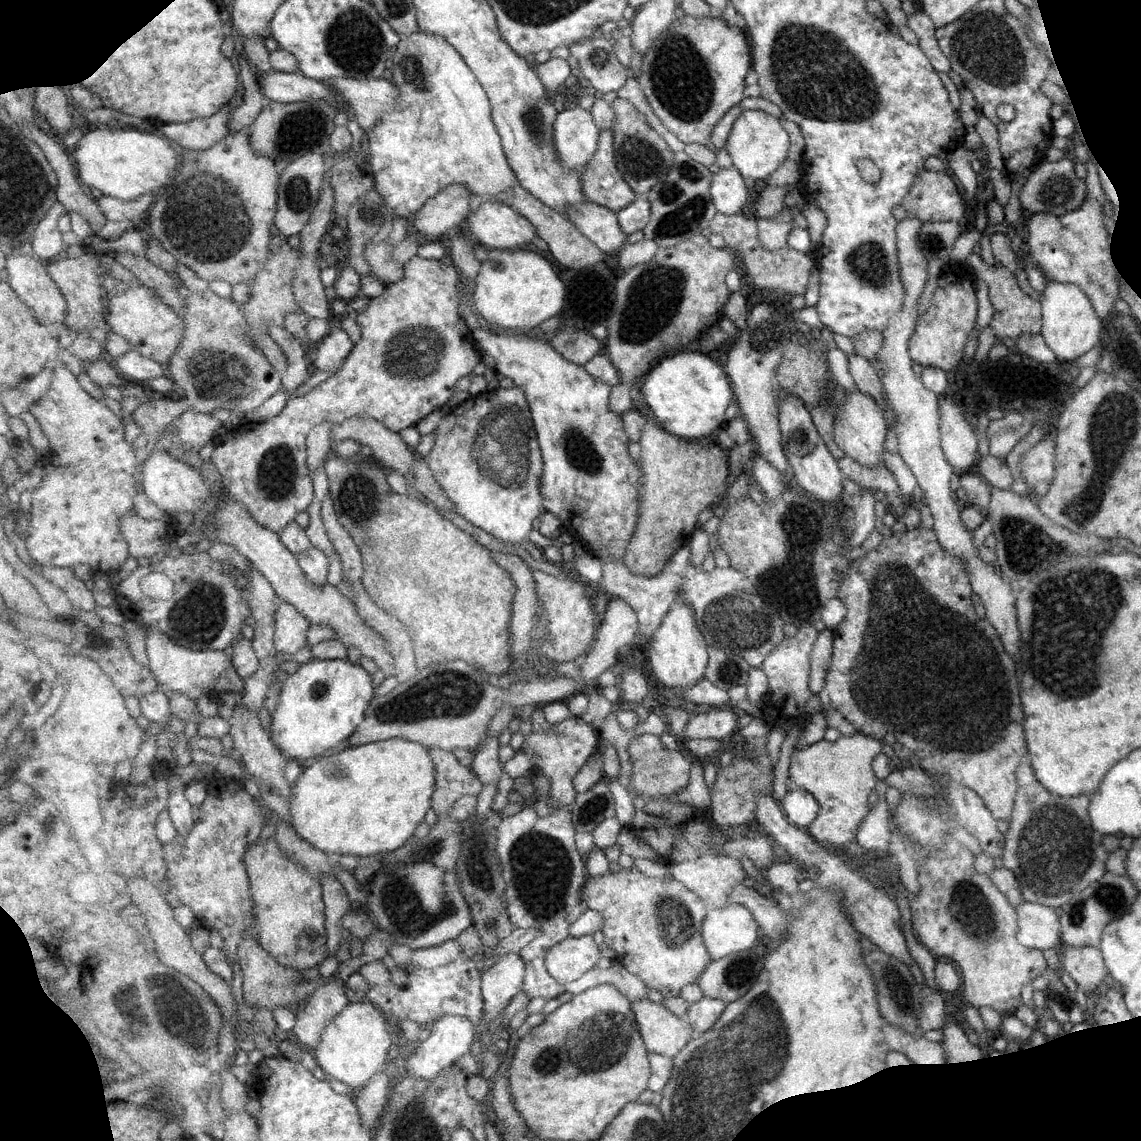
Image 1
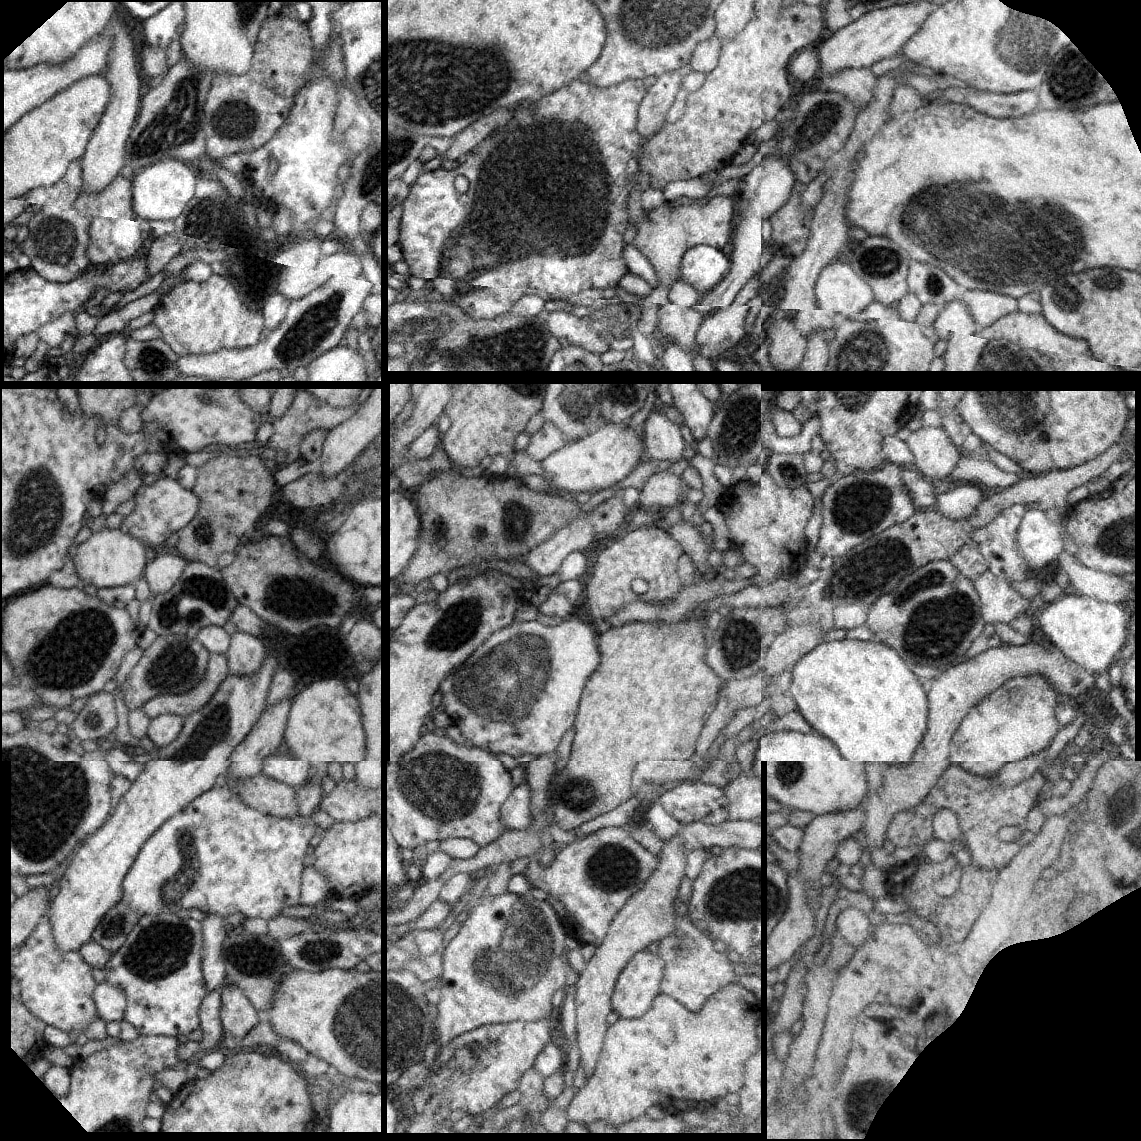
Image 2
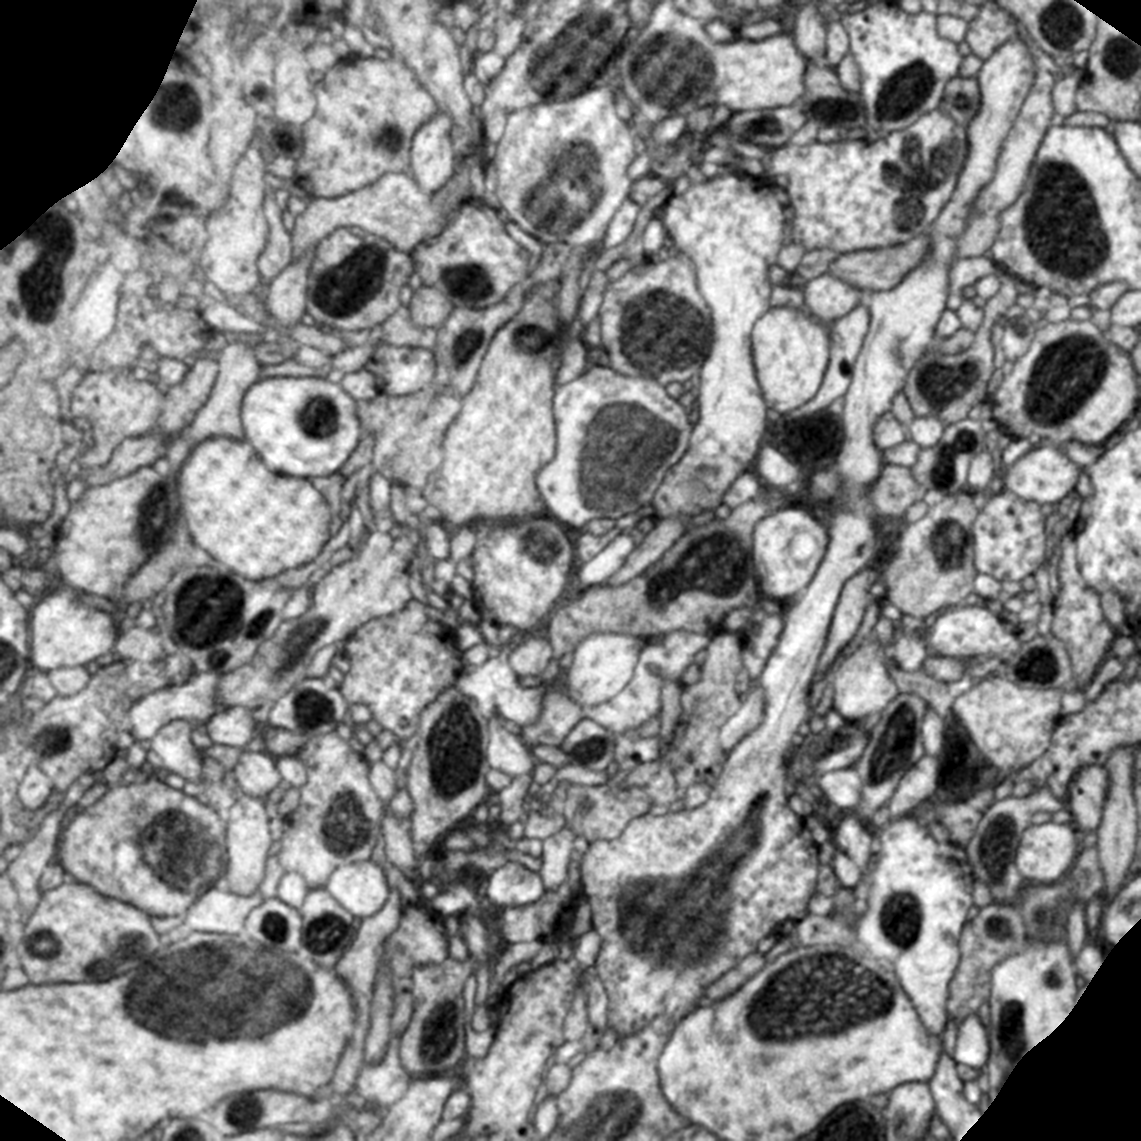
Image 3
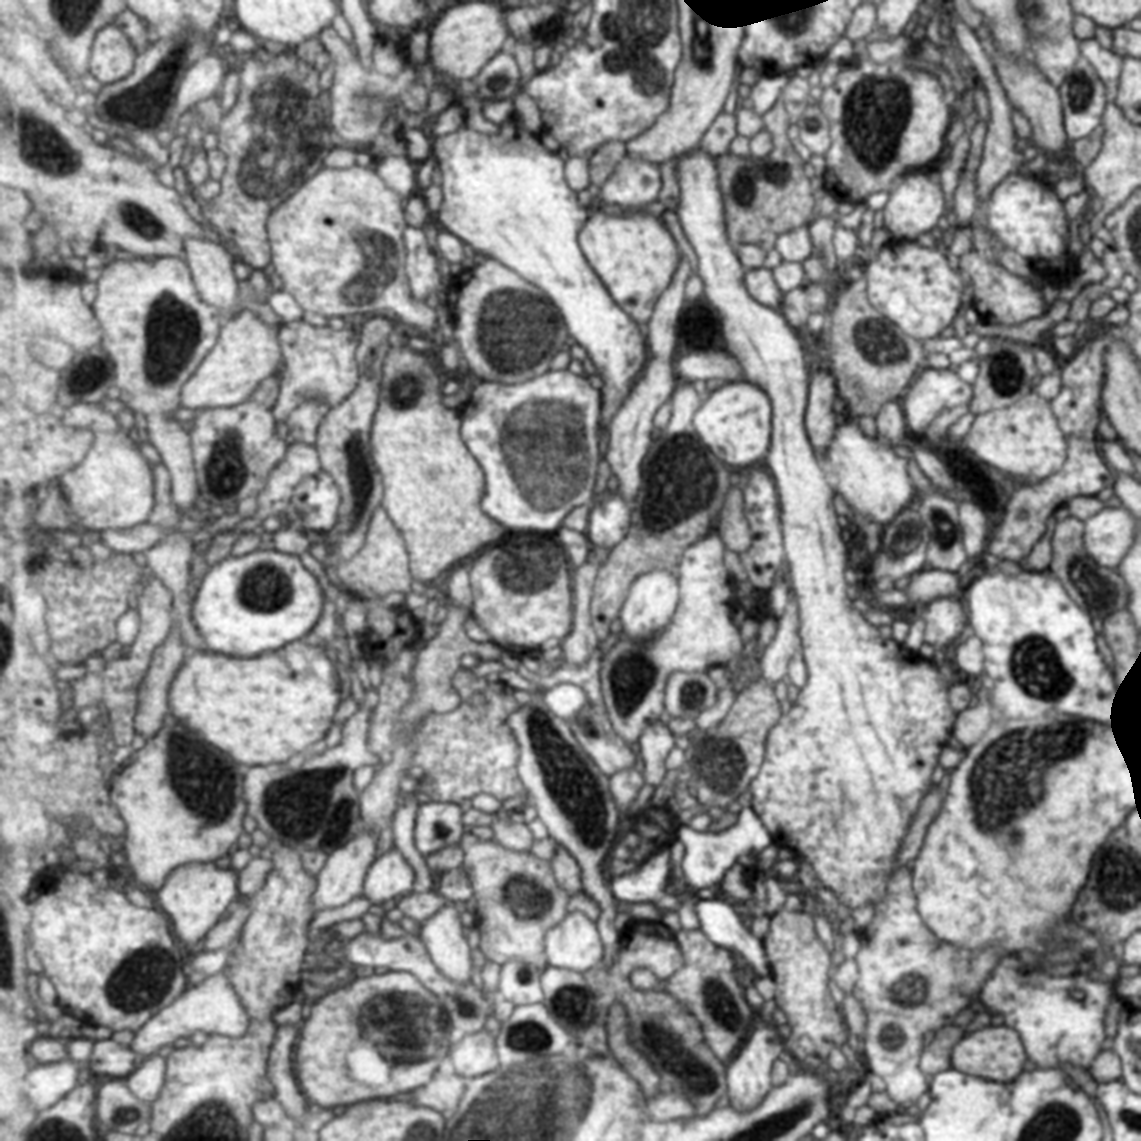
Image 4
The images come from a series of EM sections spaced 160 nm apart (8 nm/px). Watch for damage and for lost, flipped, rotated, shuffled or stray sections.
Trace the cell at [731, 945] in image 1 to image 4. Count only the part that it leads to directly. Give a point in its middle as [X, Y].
[576, 944]

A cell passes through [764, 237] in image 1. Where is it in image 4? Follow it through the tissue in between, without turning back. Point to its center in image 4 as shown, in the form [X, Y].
[912, 286]

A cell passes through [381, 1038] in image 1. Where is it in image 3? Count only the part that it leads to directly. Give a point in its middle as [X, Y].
[67, 633]

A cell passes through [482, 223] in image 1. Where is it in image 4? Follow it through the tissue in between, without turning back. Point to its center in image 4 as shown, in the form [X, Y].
[637, 183]

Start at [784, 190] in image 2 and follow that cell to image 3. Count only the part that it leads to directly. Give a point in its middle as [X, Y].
[514, 809]

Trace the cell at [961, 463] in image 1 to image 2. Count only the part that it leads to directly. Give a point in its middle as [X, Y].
[300, 277]

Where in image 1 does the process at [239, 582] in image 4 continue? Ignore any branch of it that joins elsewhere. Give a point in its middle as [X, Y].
[322, 704]

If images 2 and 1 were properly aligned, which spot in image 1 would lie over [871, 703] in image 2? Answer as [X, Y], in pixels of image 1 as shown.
[354, 807]

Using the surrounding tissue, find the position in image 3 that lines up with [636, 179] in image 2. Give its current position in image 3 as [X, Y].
[592, 957]

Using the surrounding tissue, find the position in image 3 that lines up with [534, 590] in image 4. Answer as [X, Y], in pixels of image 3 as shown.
[529, 566]

